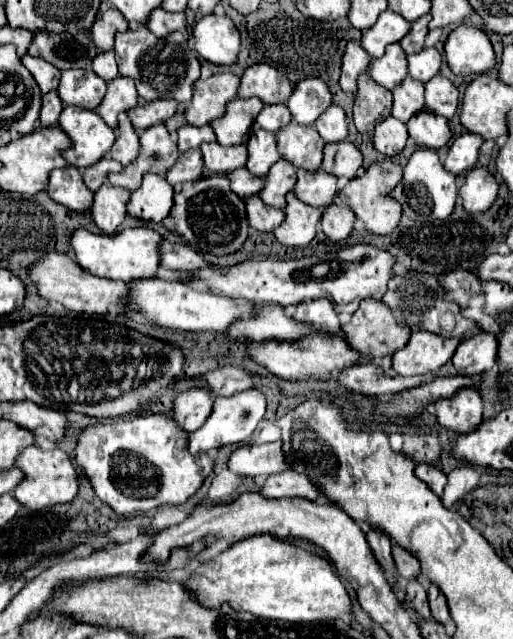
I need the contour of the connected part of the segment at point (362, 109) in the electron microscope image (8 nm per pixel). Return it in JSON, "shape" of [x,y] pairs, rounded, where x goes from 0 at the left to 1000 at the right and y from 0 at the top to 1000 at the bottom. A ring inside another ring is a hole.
{"shape":[[[713,113],[706,119],[698,119],[698,144],[690,153],[690,197],[698,207],[725,207],[729,197],[756,185],[764,172],[764,144],[745,138],[741,131],[733,131]]]}

